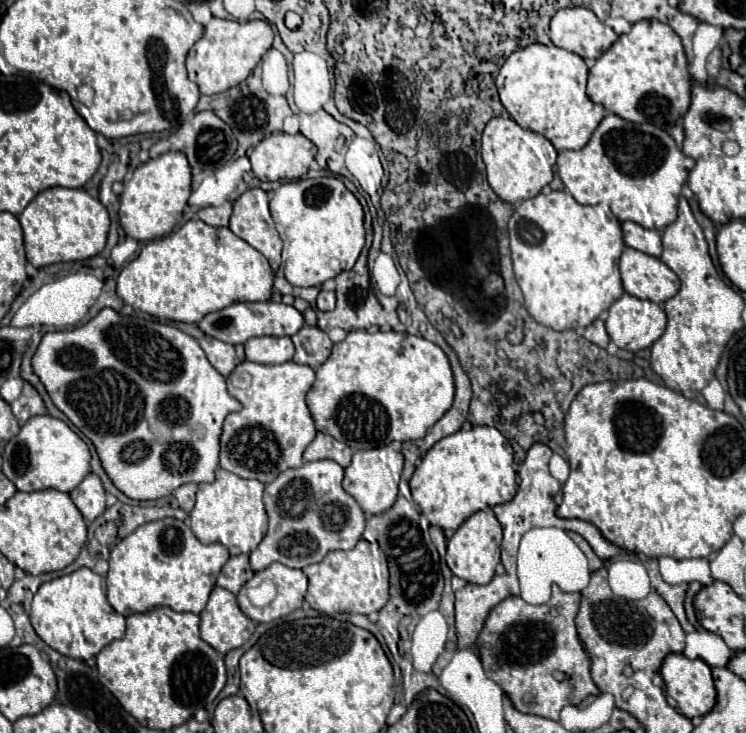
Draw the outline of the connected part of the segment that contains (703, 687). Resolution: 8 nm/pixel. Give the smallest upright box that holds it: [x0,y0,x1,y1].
[660,653,716,717]

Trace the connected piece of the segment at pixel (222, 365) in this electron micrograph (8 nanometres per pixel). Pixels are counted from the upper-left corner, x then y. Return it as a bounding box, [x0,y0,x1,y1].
[200,337,236,377]

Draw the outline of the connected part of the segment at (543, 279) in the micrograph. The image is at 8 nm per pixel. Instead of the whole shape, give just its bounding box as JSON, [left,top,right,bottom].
[508,191,626,331]

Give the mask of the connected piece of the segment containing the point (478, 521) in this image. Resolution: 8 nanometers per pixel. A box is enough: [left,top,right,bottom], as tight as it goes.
[446,511,502,585]

